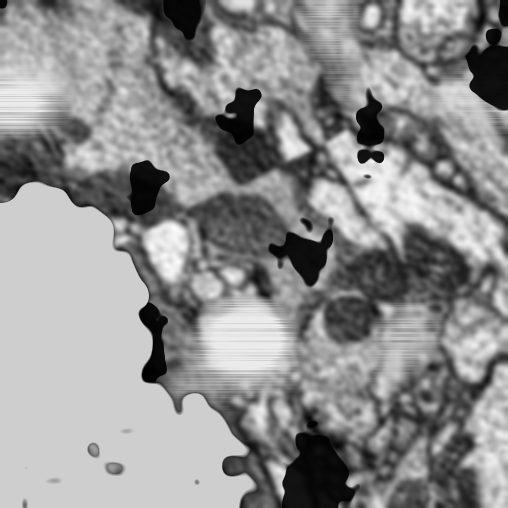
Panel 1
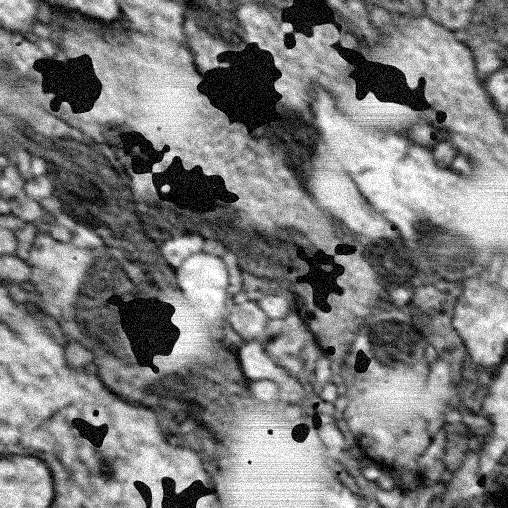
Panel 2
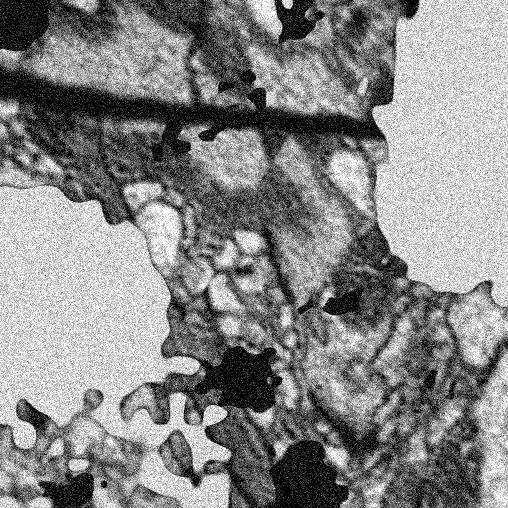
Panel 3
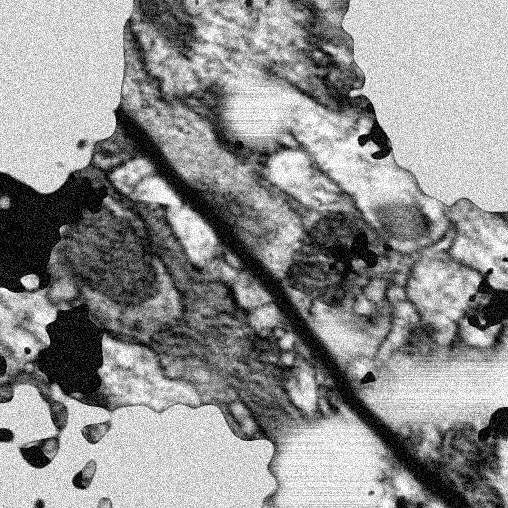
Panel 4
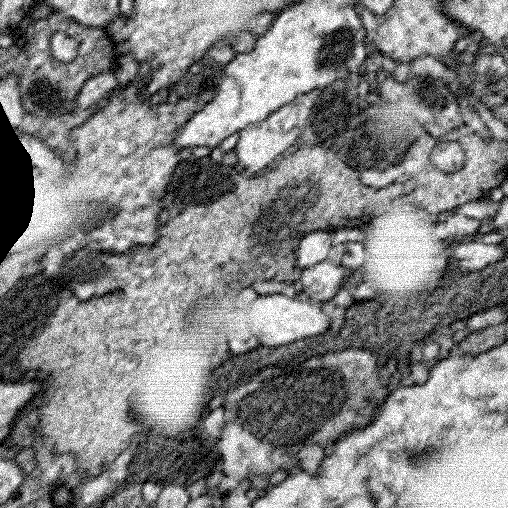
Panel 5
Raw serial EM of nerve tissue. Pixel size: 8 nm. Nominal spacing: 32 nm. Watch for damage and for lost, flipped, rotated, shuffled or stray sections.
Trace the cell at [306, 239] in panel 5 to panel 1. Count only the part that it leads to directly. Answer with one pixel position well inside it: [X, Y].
[232, 275]

